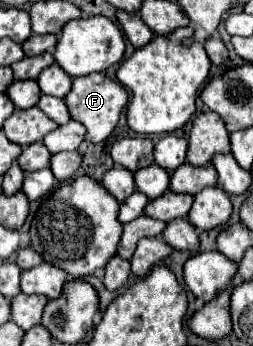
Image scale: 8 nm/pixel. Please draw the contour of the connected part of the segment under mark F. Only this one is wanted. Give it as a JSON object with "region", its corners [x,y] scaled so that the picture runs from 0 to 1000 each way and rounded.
{"region":[[[403,211],[300,223],[285,240],[285,263],[261,275],[261,303],[277,315],[285,344],[316,350],[348,379],[340,384],[348,413],[395,413],[435,396],[498,298],[506,298],[506,263],[466,234],[443,234]]]}

